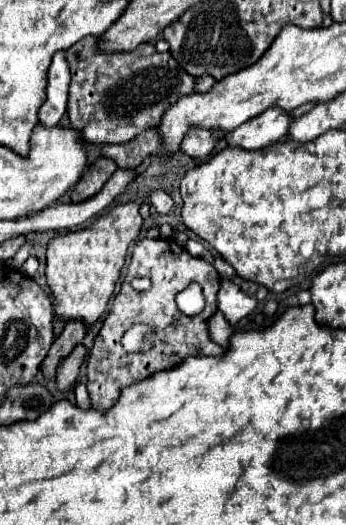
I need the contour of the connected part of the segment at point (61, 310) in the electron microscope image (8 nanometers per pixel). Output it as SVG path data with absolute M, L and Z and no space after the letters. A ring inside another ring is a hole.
M125 203L113 207L109 213L95 219L89 227L57 235L47 245L47 283L55 297L57 315L63 319L83 319L91 327L107 309L115 291L121 267L125 263L127 247L139 237L141 215L139 203Z

